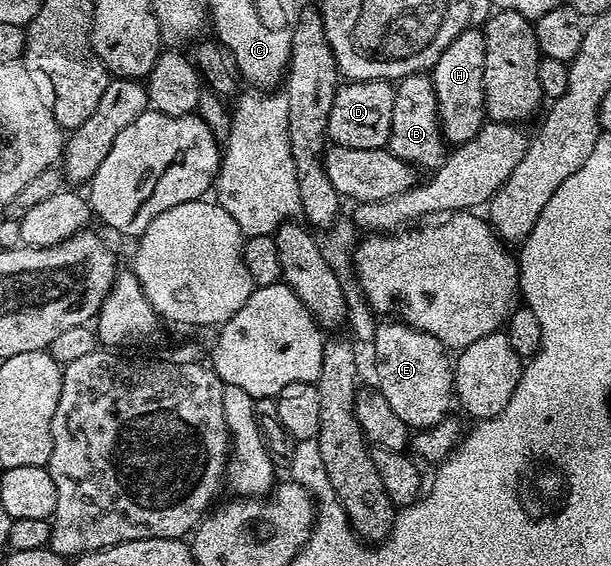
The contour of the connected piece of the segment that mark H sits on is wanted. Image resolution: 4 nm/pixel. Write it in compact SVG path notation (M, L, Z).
M470 26L457 35L455 42L451 42L451 46L443 50L443 54L439 54L439 62L435 62L431 69L437 99L437 117L446 145L456 146L463 142L471 142L471 138L475 138L475 134L479 134L479 130L487 122L483 86L486 58L485 33L480 27Z

